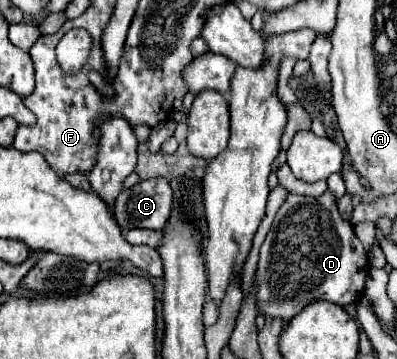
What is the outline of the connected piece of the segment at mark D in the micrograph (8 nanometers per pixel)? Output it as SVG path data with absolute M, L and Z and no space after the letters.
M326 191L320 197L290 193L276 213L274 223L260 249L256 271L256 277L260 281L258 309L268 319L280 317L284 321L290 321L308 303L302 299L304 295L308 295L310 303L324 299L336 305L348 305L356 299L352 279L360 279L362 293L362 283L368 277L368 269L370 259L360 239L356 237L354 227L340 217L332 191Z

